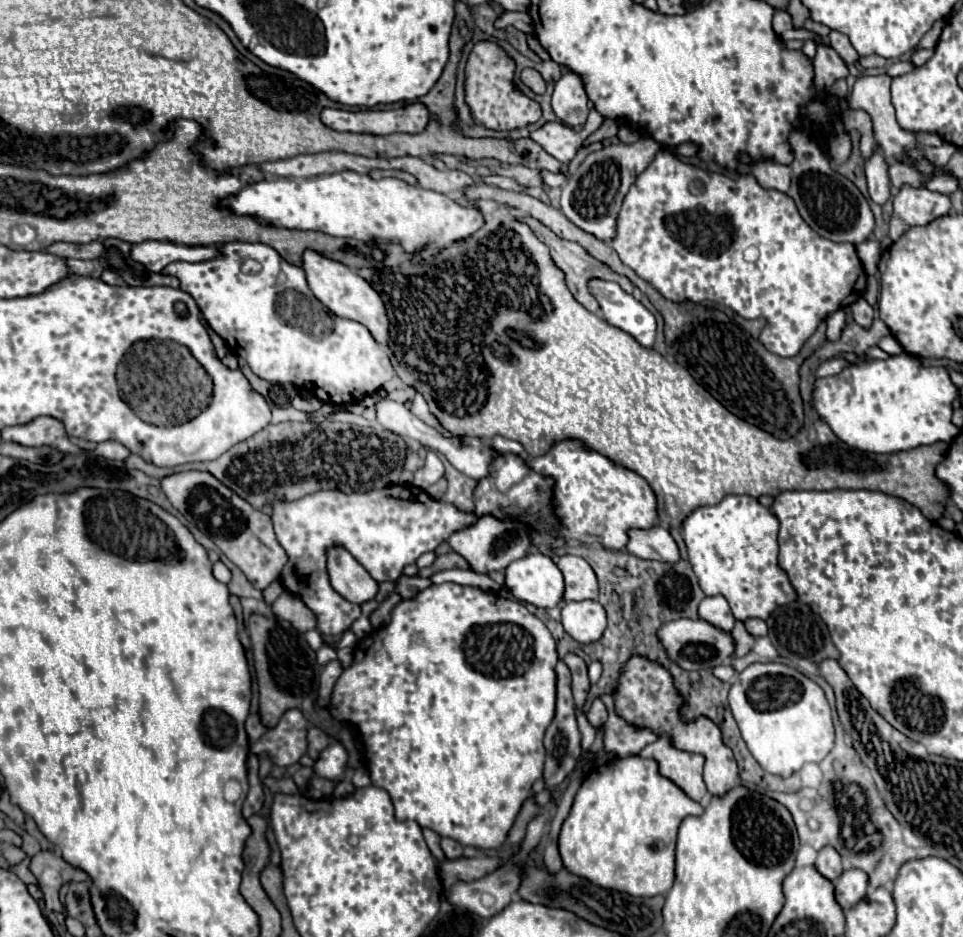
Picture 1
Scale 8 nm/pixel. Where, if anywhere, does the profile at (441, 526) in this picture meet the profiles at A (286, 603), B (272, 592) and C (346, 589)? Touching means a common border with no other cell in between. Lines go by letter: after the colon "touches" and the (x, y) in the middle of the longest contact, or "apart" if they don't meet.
A: touches (304, 604)
B: touches (282, 583)
C: touches (354, 558)

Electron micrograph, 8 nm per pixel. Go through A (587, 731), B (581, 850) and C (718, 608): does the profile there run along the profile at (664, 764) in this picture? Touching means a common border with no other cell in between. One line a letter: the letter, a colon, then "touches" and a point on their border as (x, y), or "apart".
A: apart
B: touches (670, 780)
C: apart

